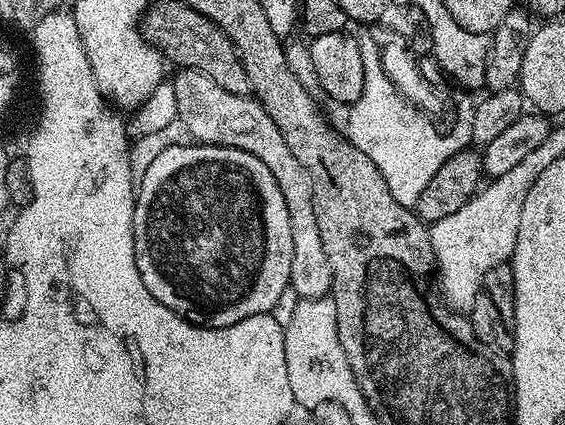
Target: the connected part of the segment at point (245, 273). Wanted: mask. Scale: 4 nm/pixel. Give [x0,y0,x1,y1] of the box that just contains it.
[134,144,292,328]

